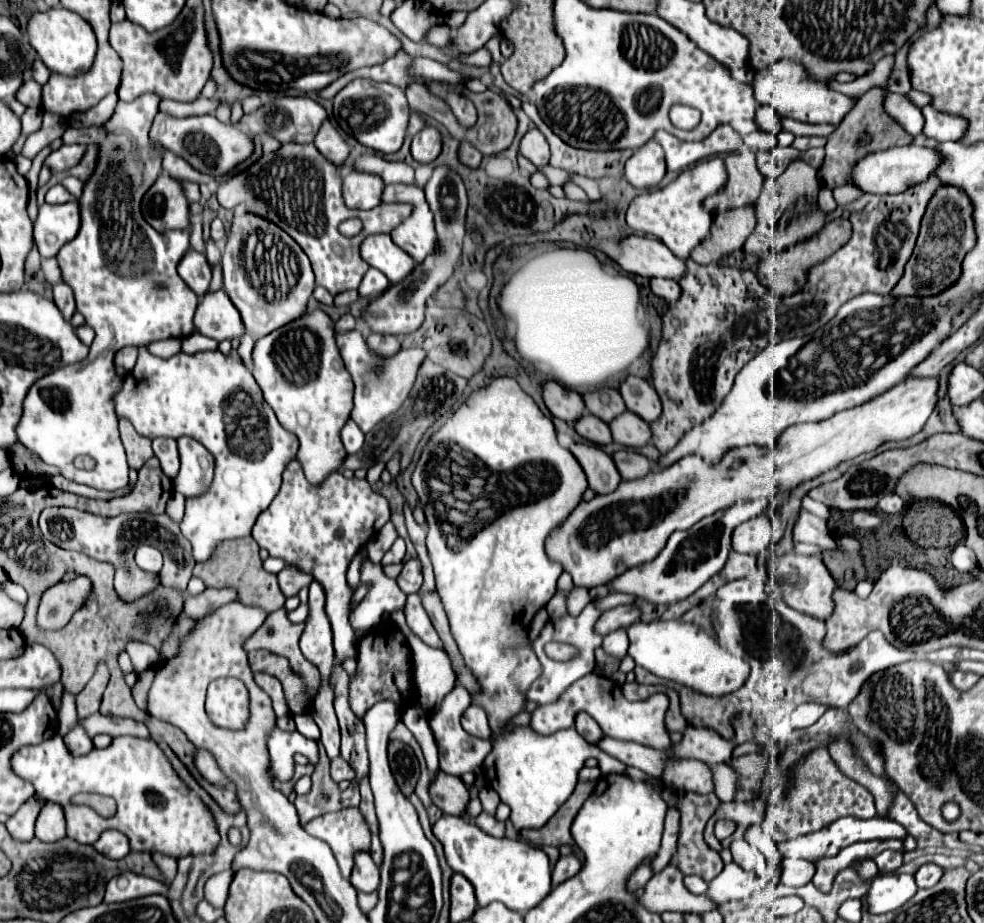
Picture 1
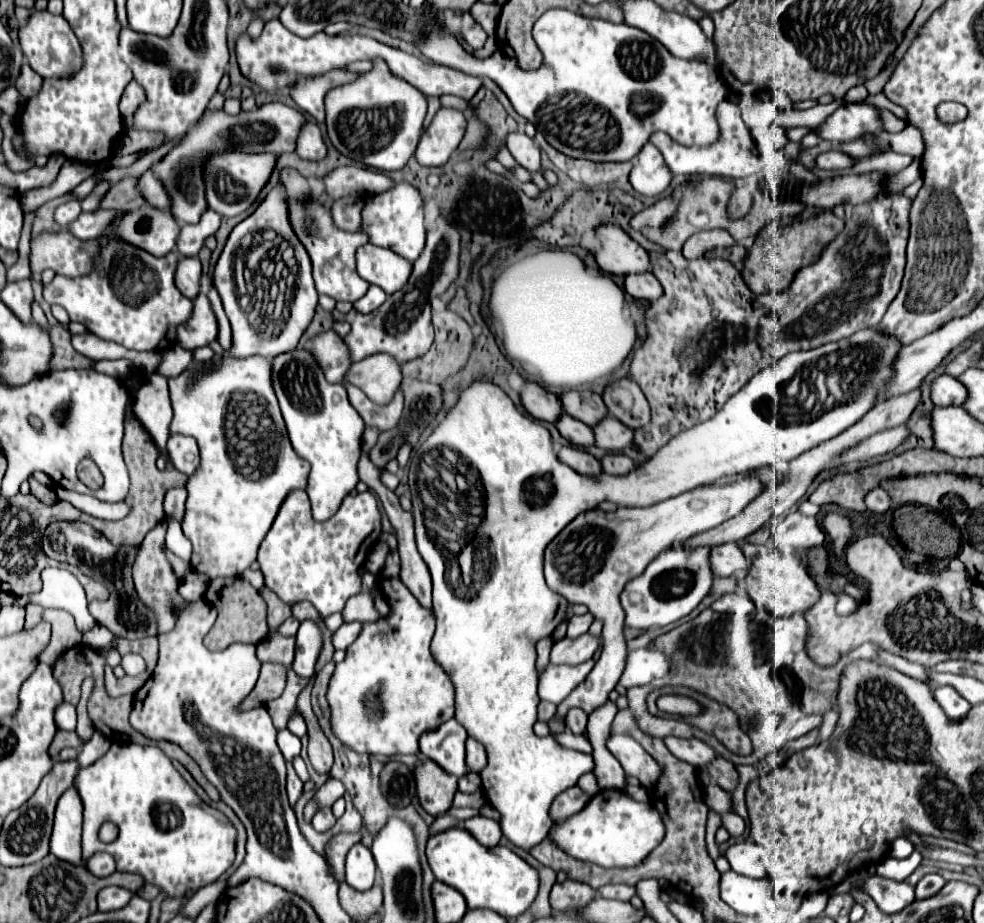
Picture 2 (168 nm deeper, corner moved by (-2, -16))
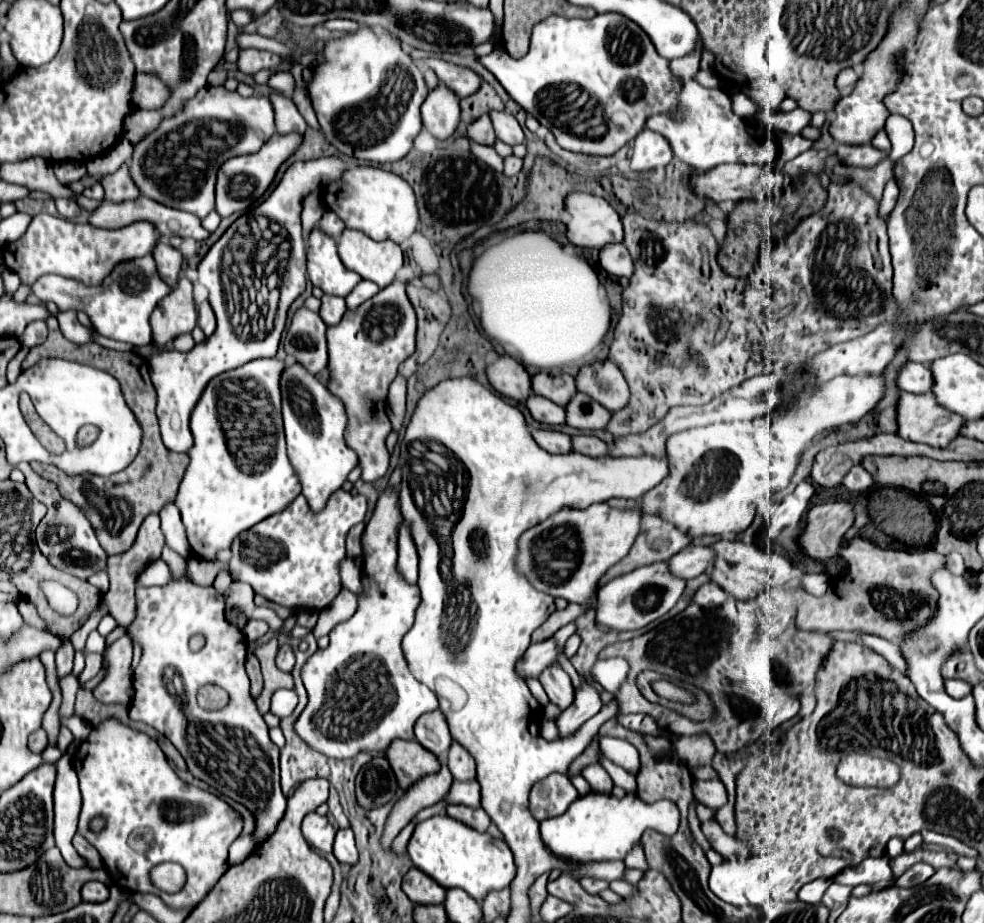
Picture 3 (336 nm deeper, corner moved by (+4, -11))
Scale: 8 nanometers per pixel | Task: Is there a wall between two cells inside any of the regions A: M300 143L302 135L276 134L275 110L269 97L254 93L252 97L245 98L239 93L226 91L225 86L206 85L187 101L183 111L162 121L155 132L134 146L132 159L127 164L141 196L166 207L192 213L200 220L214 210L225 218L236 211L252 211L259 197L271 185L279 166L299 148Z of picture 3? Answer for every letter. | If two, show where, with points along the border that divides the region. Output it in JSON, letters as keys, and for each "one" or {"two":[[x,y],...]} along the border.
{"A":{"two":[[275,134],[255,152],[230,157],[217,170],[214,186],[215,209]]}}

